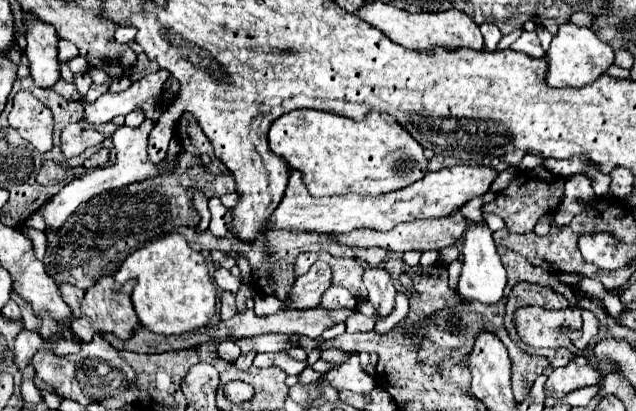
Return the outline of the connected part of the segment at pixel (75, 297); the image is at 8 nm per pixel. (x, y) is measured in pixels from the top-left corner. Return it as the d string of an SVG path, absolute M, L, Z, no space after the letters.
M62 284L58 286L58 290L62 294L62 300L72 308L72 320L80 316L80 300L84 296L84 290L80 290L78 286L70 286L70 284Z

